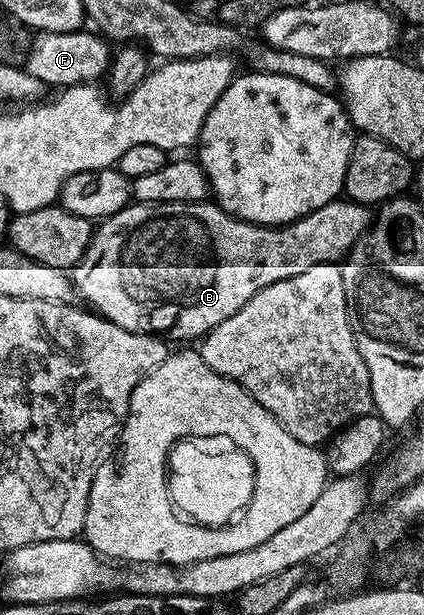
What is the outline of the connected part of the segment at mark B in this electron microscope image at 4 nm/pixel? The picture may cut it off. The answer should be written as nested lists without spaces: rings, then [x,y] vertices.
[[[212,200],[203,202],[136,202],[123,206],[121,210],[114,212],[114,216],[103,219],[95,227],[86,252],[82,256],[82,260],[78,260],[78,264],[72,267],[70,277],[72,283],[76,285],[77,295],[81,299],[85,298],[89,302],[85,303],[100,317],[108,318],[114,324],[118,324],[118,328],[157,336],[163,335],[165,333],[163,330],[172,330],[172,334],[176,338],[200,340],[215,326],[222,324],[222,320],[234,316],[234,312],[238,312],[238,308],[242,308],[242,304],[246,304],[246,300],[250,300],[262,288],[270,288],[270,284],[278,284],[278,280],[290,280],[290,276],[299,276],[302,272],[306,272],[306,268],[314,268],[314,264],[339,263],[341,260],[347,259],[349,252],[356,247],[356,241],[370,229],[373,221],[374,214],[369,207],[351,200],[337,200],[330,204],[322,204],[322,208],[302,216],[297,222],[291,222],[289,226],[255,226],[253,222],[244,222],[240,218],[230,216]]]

